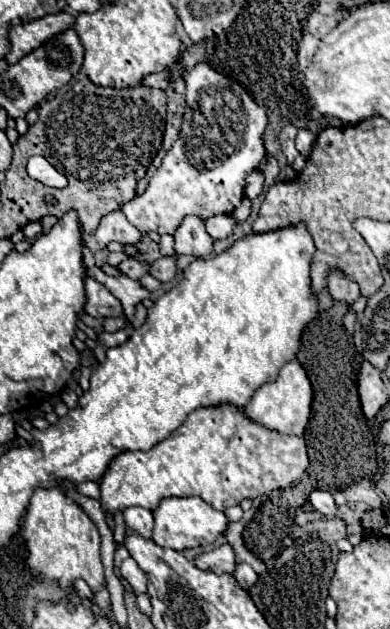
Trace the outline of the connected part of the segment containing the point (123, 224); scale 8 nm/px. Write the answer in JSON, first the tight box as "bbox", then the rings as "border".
{"bbox":[95,212,143,248],"border":[[[111,212],[105,218],[101,218],[99,228],[95,232],[95,240],[99,242],[99,248],[105,248],[111,240],[117,240],[121,244],[137,244],[143,238],[143,234],[131,226],[131,222],[119,212]]]}

